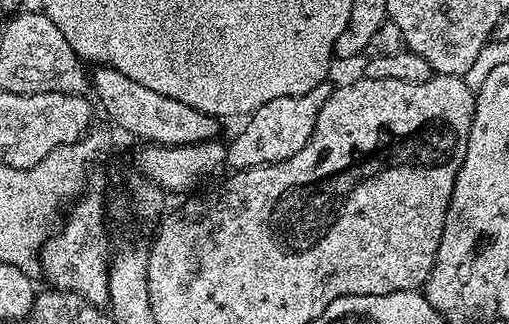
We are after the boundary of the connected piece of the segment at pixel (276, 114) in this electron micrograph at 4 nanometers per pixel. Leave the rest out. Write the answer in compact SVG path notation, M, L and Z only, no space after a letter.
M324 82L305 94L273 98L273 102L265 102L265 106L252 112L244 123L248 124L227 144L226 167L236 172L244 172L266 164L285 162L285 158L293 158L293 154L305 150L315 132L321 108L325 106L333 91L332 85L329 85L330 83Z

